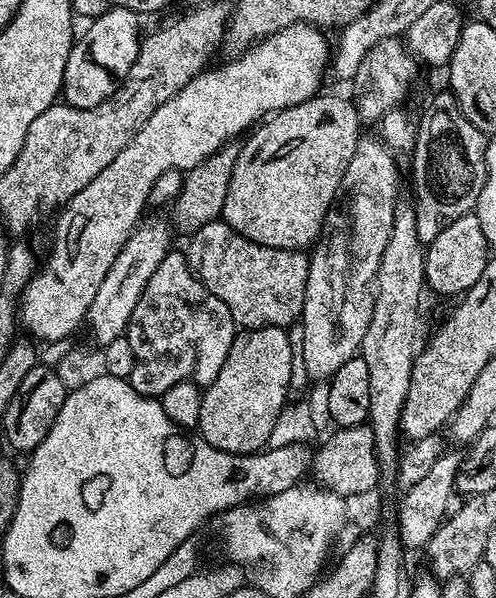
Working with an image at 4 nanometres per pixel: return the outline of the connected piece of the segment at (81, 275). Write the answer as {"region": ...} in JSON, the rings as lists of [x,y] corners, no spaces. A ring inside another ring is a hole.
{"region":[[[302,23],[293,24],[276,34],[266,36],[253,48],[246,49],[240,56],[227,59],[223,68],[207,67],[198,76],[194,76],[180,89],[80,190],[71,200],[61,205],[58,217],[54,220],[54,237],[50,240],[50,253],[46,261],[41,261],[33,278],[26,283],[26,289],[20,297],[20,324],[31,332],[33,339],[62,340],[70,336],[78,327],[83,327],[88,310],[92,306],[92,298],[96,298],[96,290],[100,290],[100,282],[108,274],[112,262],[120,254],[120,250],[128,242],[131,232],[143,219],[142,210],[150,203],[149,192],[160,174],[173,168],[189,170],[204,162],[212,154],[216,154],[224,145],[231,143],[234,136],[241,137],[247,130],[253,129],[259,122],[271,117],[275,112],[288,106],[296,106],[305,100],[319,95],[322,79],[326,76],[326,63],[332,60],[332,44],[326,41],[325,31],[321,27]]]}

